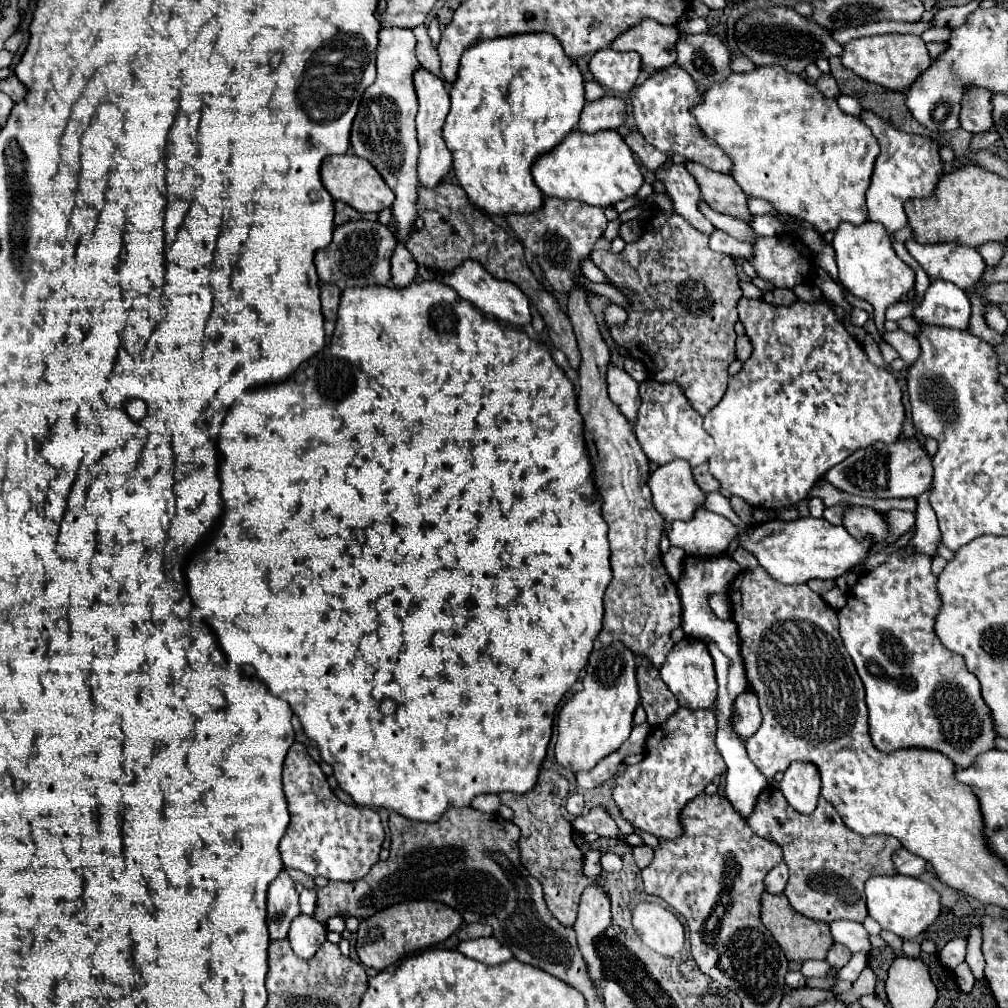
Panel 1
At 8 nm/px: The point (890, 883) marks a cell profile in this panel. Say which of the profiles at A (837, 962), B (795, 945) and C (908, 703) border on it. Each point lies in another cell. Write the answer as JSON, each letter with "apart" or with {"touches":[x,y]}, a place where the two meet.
{"A":"apart","B":"apart","C":"apart"}

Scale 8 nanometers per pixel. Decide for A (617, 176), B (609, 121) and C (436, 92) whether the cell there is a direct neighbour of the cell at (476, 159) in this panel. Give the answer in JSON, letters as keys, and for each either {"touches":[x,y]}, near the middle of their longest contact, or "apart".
{"A":{"touches":[542,156]},"B":{"touches":[580,115]},"C":{"touches":[443,127]}}

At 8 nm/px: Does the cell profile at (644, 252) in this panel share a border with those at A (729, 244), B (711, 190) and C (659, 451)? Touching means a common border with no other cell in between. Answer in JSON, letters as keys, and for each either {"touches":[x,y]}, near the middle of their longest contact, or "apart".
{"A":{"touches":[716,250]},"B":"apart","C":{"touches":[681,392]}}

